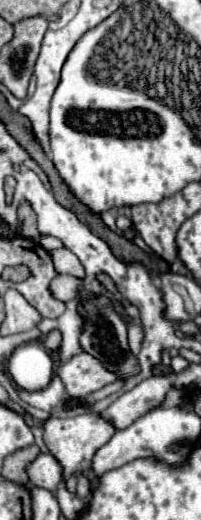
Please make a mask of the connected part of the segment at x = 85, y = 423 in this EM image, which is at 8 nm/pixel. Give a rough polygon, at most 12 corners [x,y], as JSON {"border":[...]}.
{"border":[[101,414],[45,420],[45,444],[65,478],[91,468],[117,432]]}

